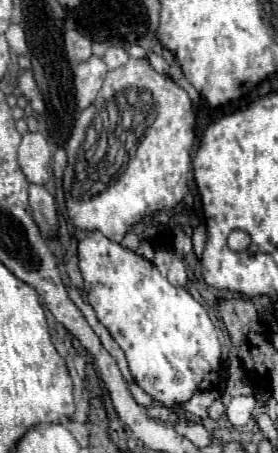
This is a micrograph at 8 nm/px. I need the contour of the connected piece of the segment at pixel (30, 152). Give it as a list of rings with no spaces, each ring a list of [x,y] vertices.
[[[27,132],[19,146],[19,166],[29,184],[49,182],[51,148],[41,132]]]

